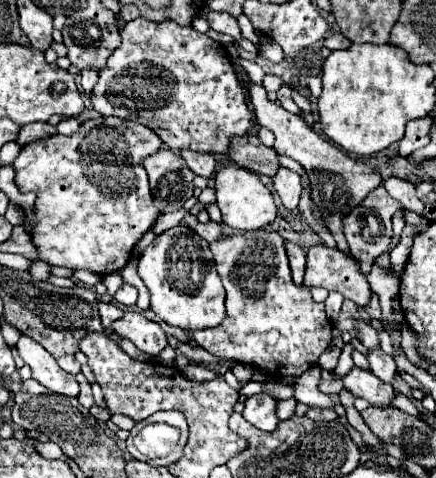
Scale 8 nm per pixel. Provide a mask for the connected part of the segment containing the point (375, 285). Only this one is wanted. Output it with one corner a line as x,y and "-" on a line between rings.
372,265
372,271
368,275
368,283
370,289
380,297
380,305
382,305
382,325
384,331
390,335
390,339
394,341
394,349
400,351
400,329
392,323
392,297
398,295
398,277
394,275
394,271
384,269
380,265

